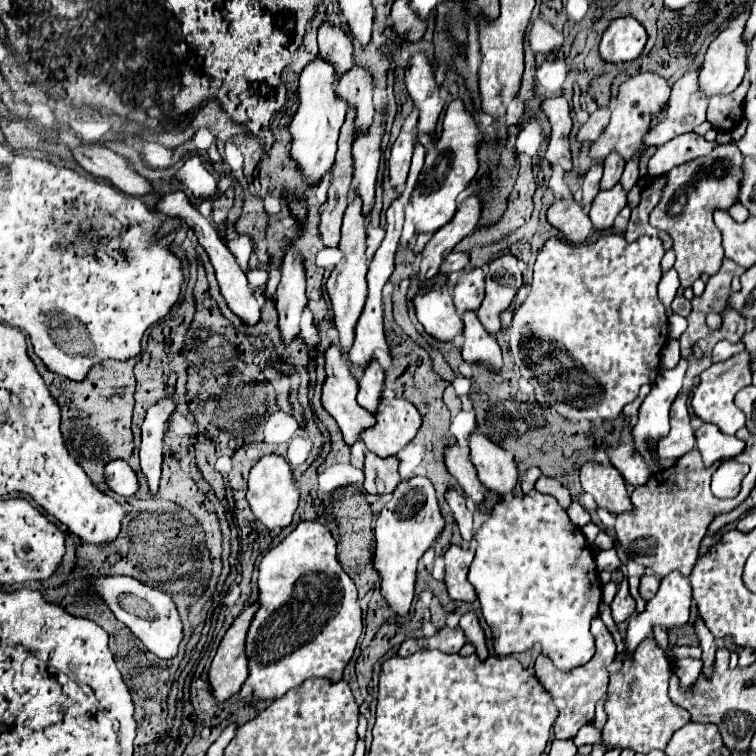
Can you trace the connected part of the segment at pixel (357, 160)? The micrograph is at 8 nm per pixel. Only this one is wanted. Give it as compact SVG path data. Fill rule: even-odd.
M380 110L374 116L372 126L368 132L362 132L356 136L354 146L352 146L352 156L354 156L354 192L362 198L364 202L364 214L370 214L374 206L374 186L376 186L376 176L380 168L380 158L382 158L382 136L386 128L386 110Z

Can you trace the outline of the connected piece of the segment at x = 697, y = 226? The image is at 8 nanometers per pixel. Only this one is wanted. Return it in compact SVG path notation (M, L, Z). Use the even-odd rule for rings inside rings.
M718 144L708 156L696 158L668 172L668 184L662 192L660 204L650 214L650 224L668 232L674 240L674 268L680 276L682 288L690 288L702 272L710 276L716 274L722 264L722 236L712 222L712 214L716 208L728 210L738 200L742 160L744 156L742 152L738 152L736 144Z

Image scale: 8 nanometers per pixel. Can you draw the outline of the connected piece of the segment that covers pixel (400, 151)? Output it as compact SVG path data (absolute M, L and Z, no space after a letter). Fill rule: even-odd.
M402 130L400 136L396 138L394 146L392 146L392 154L390 154L390 182L392 182L392 186L398 192L404 190L416 140L418 140L418 134L416 132Z

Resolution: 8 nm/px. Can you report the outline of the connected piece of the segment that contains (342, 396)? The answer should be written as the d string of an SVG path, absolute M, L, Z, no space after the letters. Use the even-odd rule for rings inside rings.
M332 344L326 350L326 374L328 374L328 380L324 382L324 388L322 388L322 404L330 412L330 416L338 422L346 444L352 446L360 440L360 432L364 432L364 428L370 428L376 422L376 418L370 412L364 412L364 408L360 408L360 404L356 404L358 380L352 376L350 362L342 356L342 352L336 344Z

